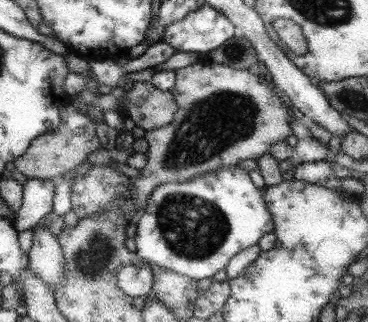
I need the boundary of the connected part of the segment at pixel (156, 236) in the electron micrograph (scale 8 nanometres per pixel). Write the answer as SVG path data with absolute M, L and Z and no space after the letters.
M224 166L213 172L206 172L189 178L185 182L165 182L152 190L143 213L137 218L135 254L144 262L142 267L135 267L135 274L119 274L117 278L125 280L127 286L121 284L121 290L129 297L147 295L151 290L151 268L159 266L177 274L188 276L194 281L212 278L215 272L223 270L227 262L240 250L245 250L259 242L263 234L272 232L274 224L271 213L263 200L264 190L251 183L247 172L238 166Z

